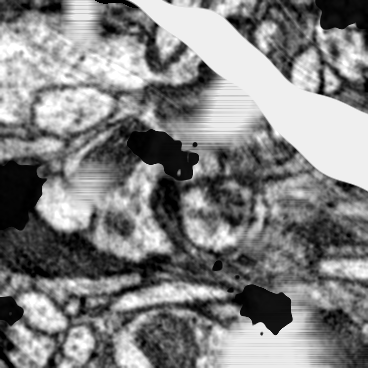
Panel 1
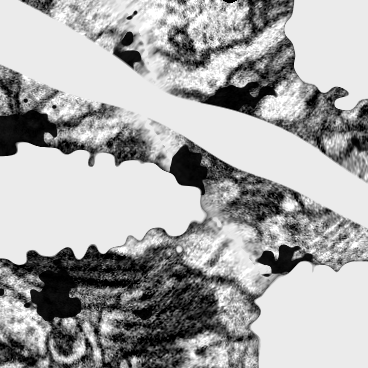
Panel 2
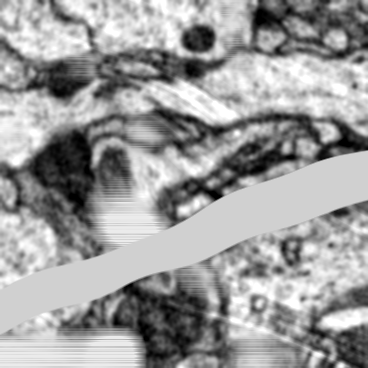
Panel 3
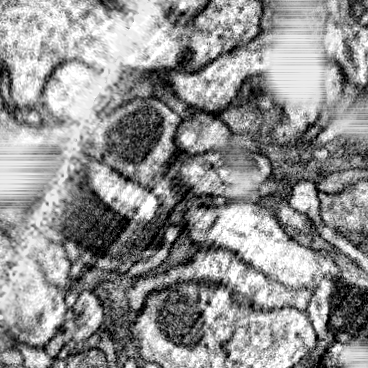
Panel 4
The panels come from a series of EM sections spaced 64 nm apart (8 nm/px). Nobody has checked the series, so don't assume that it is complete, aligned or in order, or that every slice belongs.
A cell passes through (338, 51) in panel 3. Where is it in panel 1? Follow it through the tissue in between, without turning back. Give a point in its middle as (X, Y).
(332, 80)

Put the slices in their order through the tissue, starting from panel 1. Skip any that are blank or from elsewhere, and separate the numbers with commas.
1, 4, 2, 3

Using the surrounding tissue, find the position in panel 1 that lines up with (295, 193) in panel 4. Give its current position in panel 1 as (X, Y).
(280, 229)

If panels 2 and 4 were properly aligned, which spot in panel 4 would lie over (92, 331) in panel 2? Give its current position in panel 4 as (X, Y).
(112, 299)

